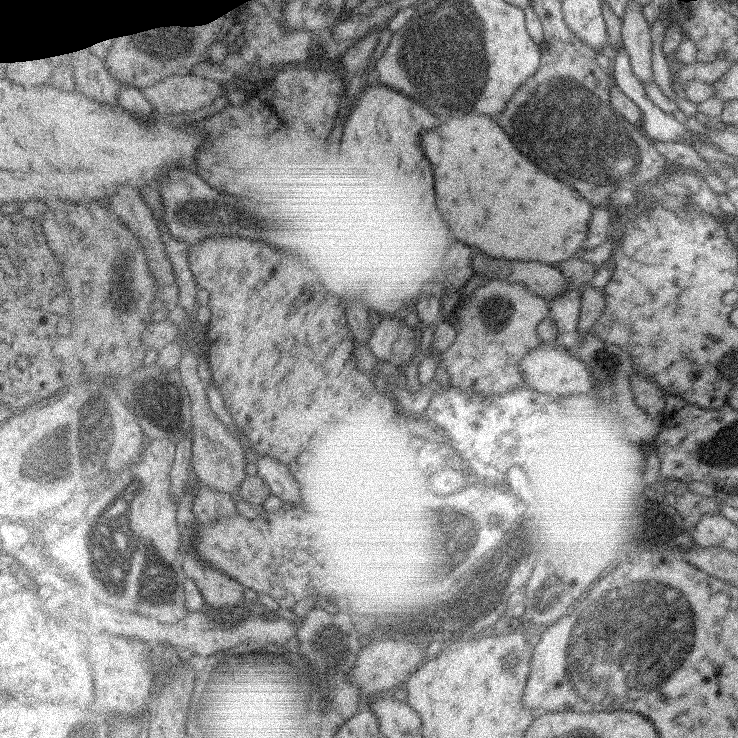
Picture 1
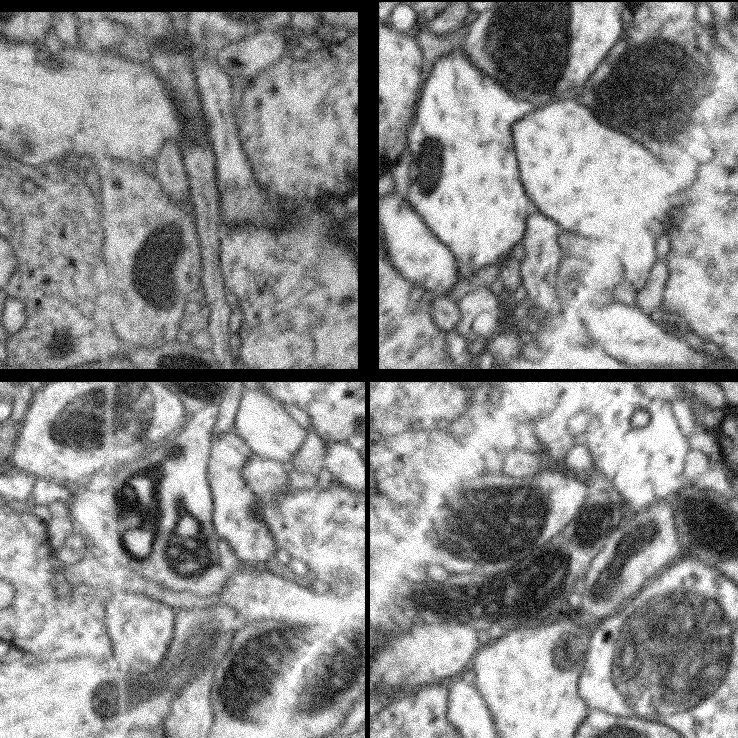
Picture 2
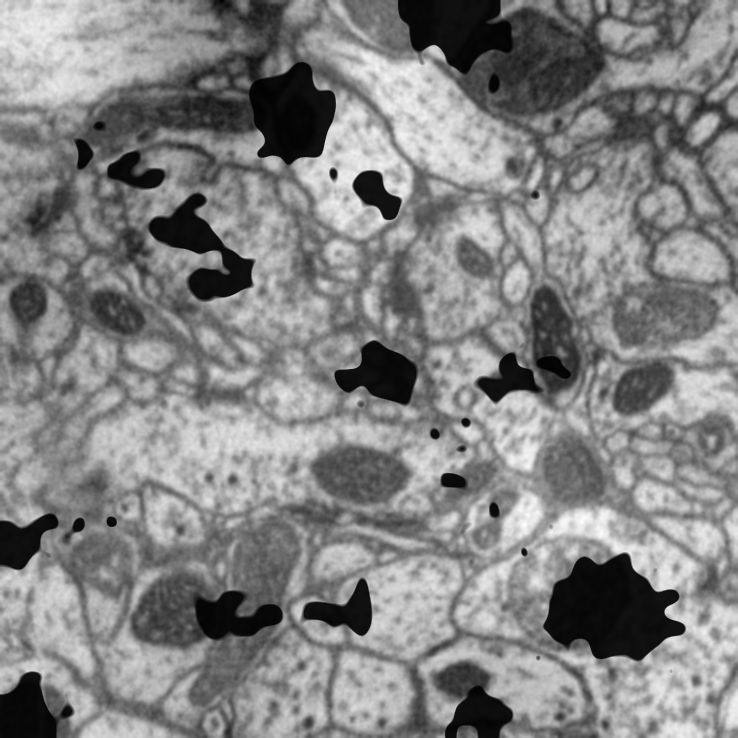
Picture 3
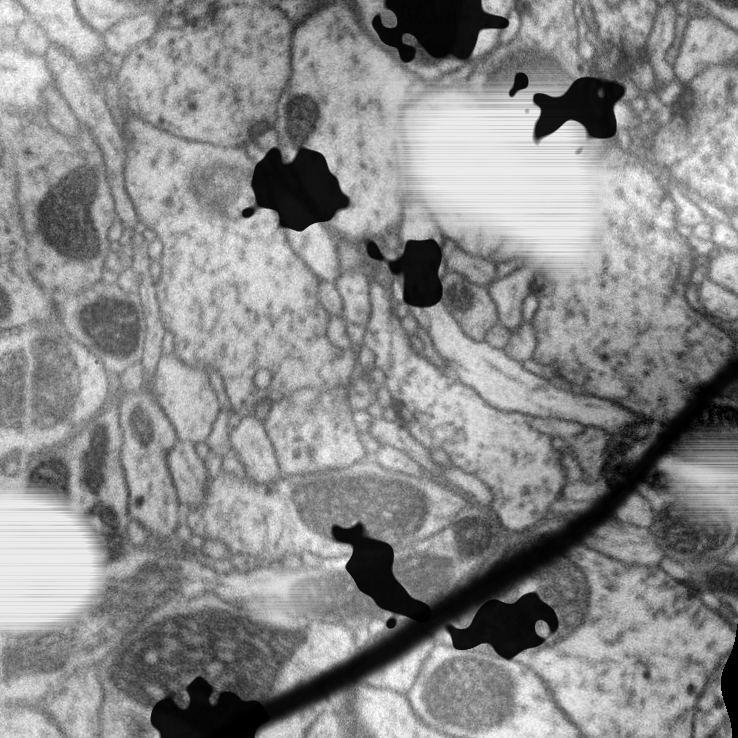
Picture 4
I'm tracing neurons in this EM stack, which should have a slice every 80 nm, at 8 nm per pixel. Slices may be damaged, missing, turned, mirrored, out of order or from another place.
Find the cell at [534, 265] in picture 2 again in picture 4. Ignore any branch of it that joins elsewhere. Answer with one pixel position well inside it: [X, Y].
[506, 383]

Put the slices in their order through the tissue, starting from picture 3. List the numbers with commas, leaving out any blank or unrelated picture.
3, 1, 2, 4

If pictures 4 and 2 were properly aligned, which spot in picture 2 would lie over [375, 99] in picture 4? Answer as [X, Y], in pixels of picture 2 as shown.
[493, 129]

